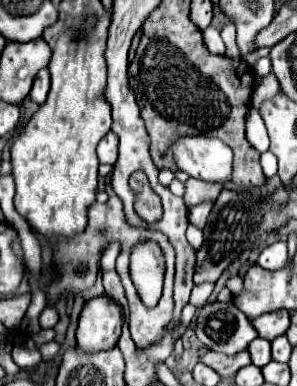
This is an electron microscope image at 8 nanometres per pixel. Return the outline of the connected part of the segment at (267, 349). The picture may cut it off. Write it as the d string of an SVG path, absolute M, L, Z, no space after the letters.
M257 338L255 342L249 344L249 354L251 354L251 362L255 366L265 366L267 362L271 362L271 346L269 346L269 340L265 338Z

